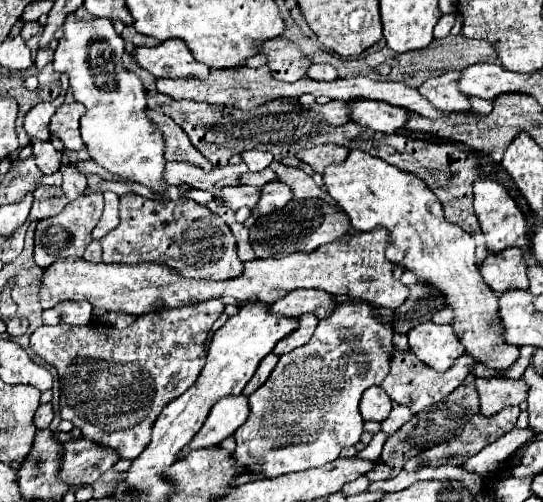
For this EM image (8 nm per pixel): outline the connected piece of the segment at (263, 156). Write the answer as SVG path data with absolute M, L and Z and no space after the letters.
M258 149L244 151L244 153L240 153L240 157L242 157L242 161L248 165L250 171L262 171L262 169L268 167L268 165L272 163L272 159L274 159L272 153L268 153L268 151L258 151Z

